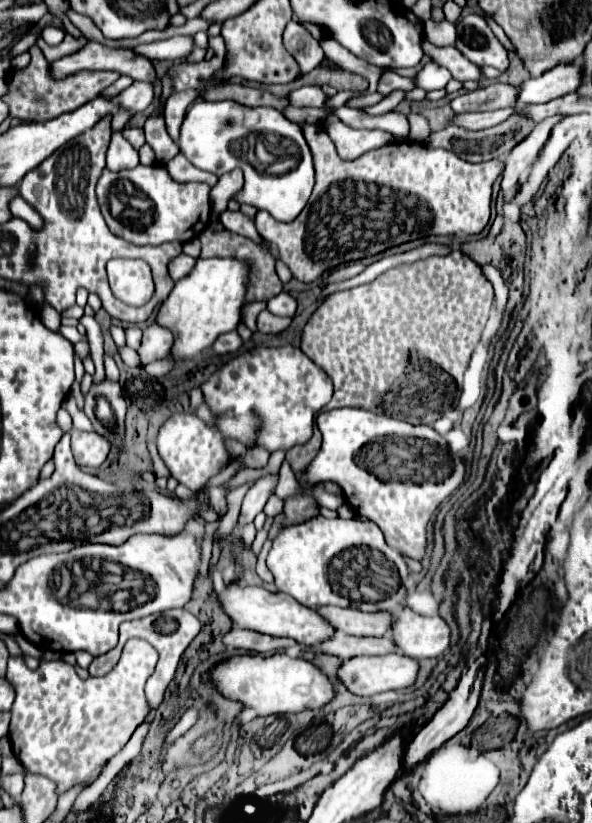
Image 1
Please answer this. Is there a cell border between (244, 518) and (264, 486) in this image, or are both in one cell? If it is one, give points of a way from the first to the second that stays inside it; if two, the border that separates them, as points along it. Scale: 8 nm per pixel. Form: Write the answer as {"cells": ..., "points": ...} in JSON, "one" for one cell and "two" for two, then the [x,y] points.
{"cells":"one","points":[[258,503]]}

